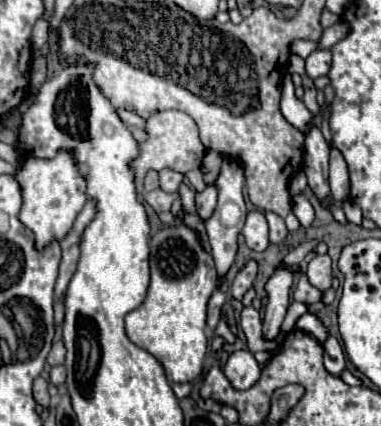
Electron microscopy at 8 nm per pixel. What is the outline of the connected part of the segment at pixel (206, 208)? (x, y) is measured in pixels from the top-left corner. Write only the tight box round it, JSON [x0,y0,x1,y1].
[194,185,218,219]

